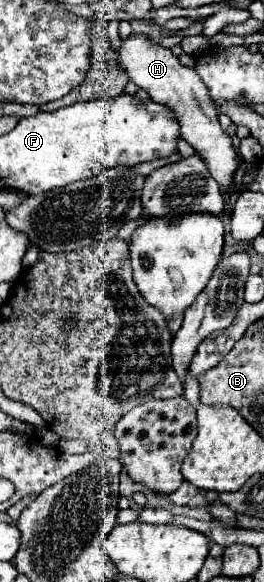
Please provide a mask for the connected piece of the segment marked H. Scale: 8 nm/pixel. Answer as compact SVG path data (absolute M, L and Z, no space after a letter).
M131 35L127 39L121 39L121 49L117 53L119 63L129 73L129 79L135 81L141 89L145 89L155 103L169 105L169 109L175 113L181 137L197 151L197 155L205 161L209 167L211 177L219 183L221 193L229 193L235 185L235 171L241 165L241 159L233 147L231 137L225 129L219 125L219 111L215 103L209 99L207 87L203 85L201 77L195 73L195 69L189 69L179 63L179 59L171 53L171 49L165 49L161 45L155 45L145 35Z

